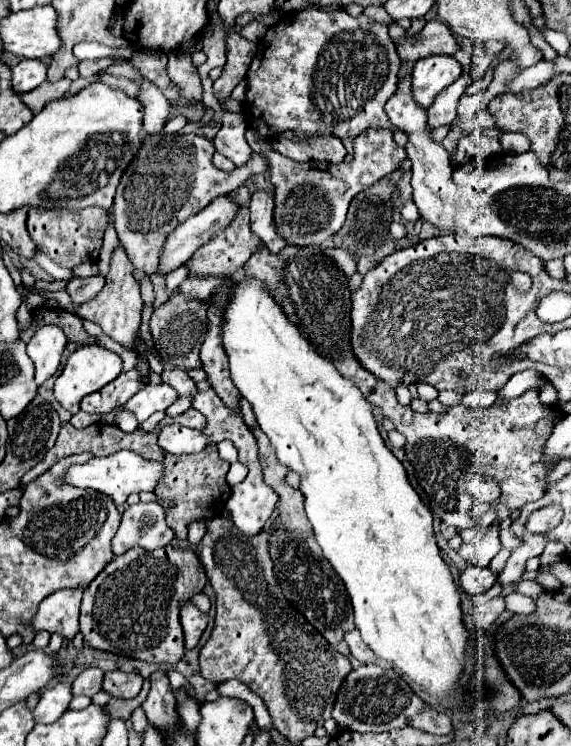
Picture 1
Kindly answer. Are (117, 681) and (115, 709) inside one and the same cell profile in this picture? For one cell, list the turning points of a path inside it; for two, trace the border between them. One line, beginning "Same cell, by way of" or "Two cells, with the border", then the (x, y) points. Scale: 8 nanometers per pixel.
Two cells, with the border (112, 697), (122, 699), (135, 698), (135, 696), (138, 696), (139, 692), (142, 690), (144, 680)

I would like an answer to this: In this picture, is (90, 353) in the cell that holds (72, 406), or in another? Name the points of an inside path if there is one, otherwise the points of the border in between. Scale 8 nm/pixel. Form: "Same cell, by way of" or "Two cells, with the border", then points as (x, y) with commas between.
Same cell, by way of (68, 389)

